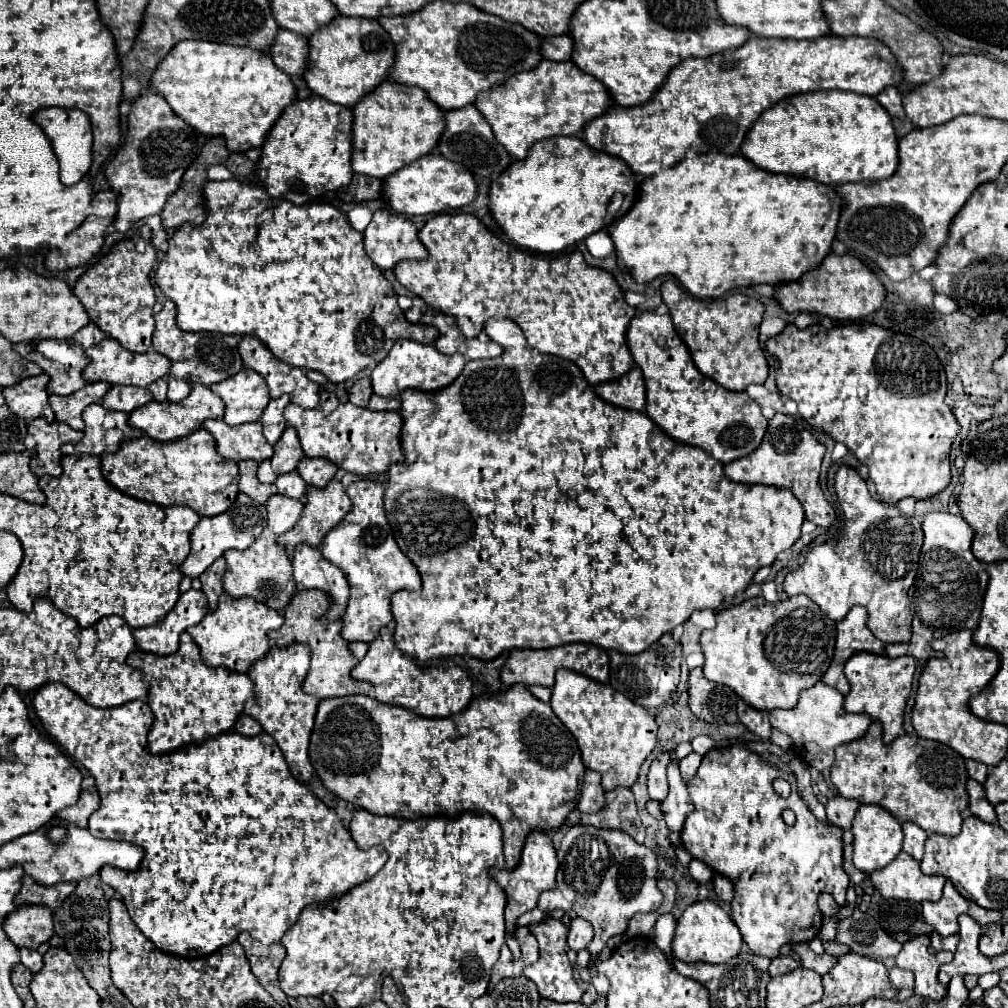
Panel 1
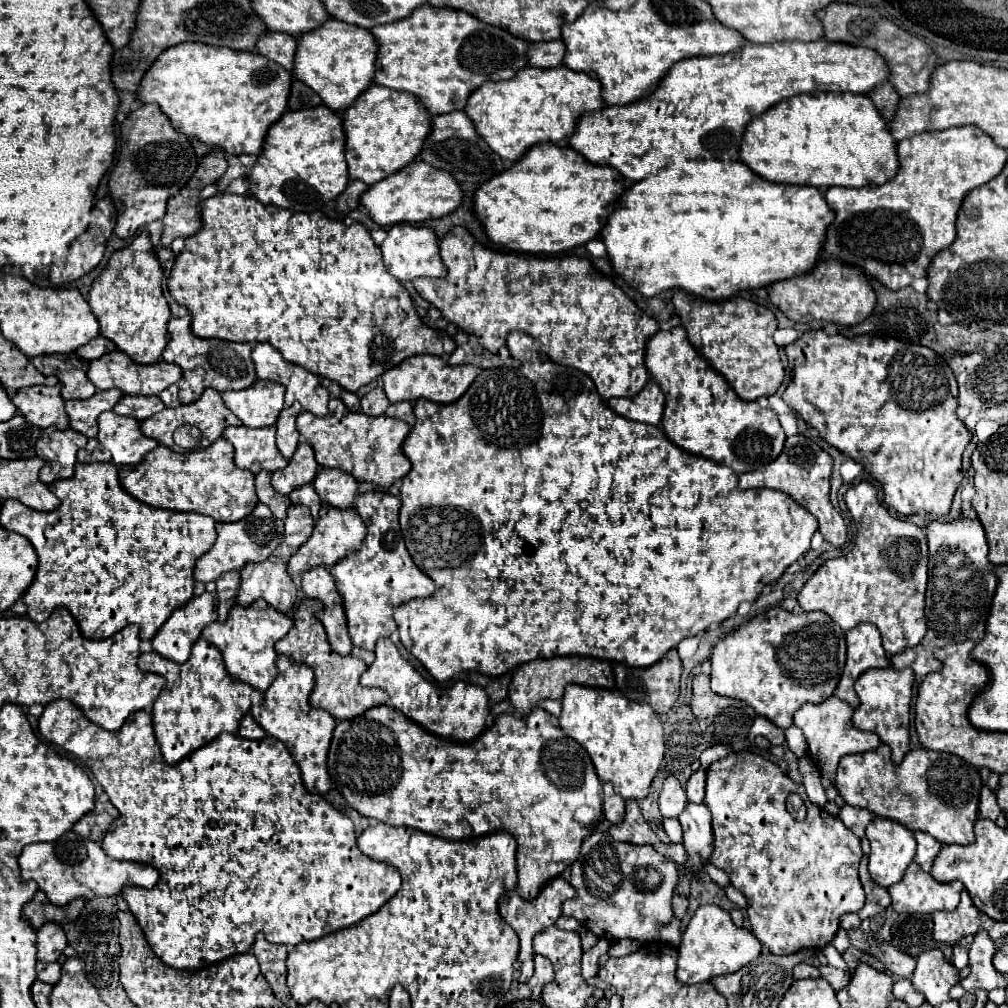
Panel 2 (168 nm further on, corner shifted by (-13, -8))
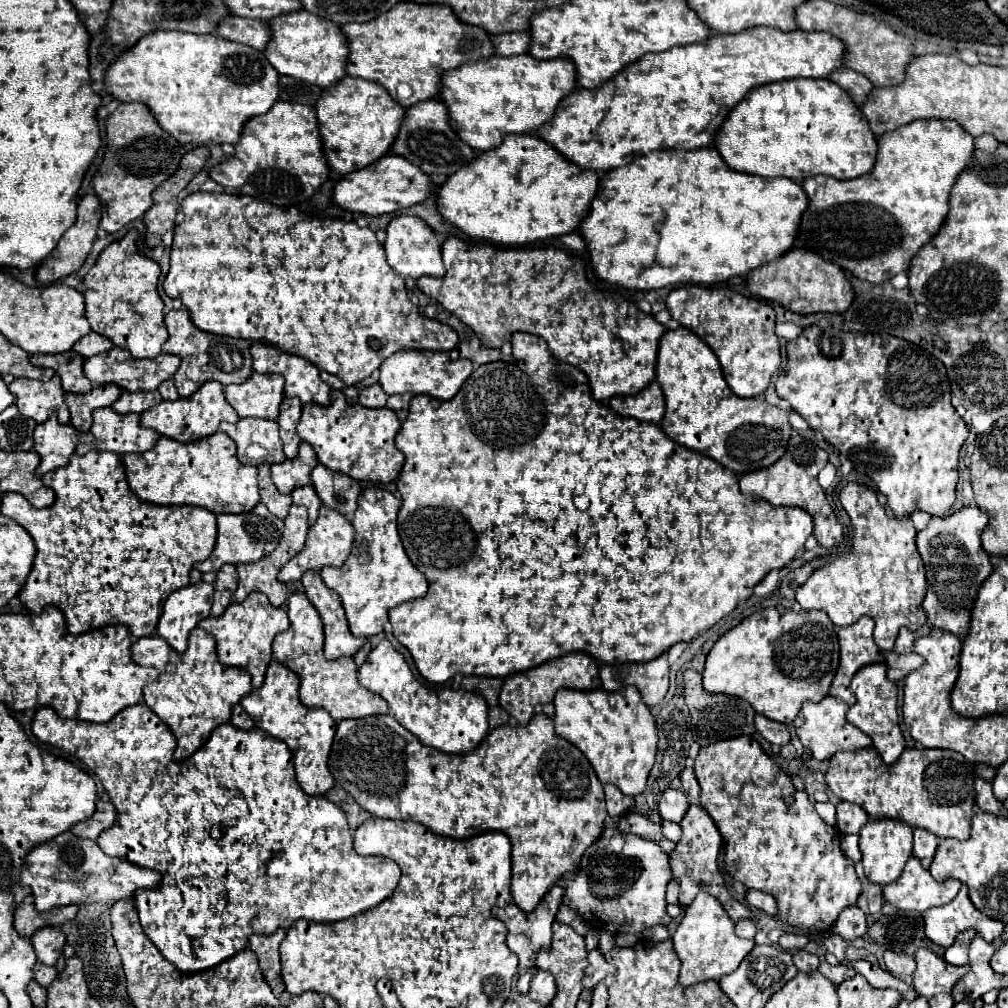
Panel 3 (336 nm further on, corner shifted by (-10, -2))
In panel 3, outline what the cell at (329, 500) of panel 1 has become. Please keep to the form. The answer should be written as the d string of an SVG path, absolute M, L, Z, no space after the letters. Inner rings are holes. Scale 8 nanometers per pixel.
M320 507L320 515L316 519L316 523L308 529L308 537L306 537L306 545L304 549L290 559L290 563L286 563L280 573L278 573L278 579L280 581L296 581L302 577L304 571L308 569L316 569L320 571L322 567L326 565L334 565L334 567L342 567L344 561L348 559L350 551L352 551L352 543L354 543L354 527L352 523L340 515L338 511L332 511L328 507Z

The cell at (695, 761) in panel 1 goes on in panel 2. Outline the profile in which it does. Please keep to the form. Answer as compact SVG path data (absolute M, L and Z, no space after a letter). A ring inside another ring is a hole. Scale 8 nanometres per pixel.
M703 767L691 775L685 791L691 803L703 803L703 797L705 797L705 769Z

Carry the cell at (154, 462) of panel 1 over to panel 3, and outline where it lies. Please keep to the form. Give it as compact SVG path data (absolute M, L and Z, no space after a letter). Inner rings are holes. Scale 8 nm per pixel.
M214 433L194 443L178 443L160 437L152 451L144 455L122 457L130 489L148 503L156 505L196 505L212 513L244 513L256 507L258 495L258 469L242 465L236 459L236 445L224 433Z

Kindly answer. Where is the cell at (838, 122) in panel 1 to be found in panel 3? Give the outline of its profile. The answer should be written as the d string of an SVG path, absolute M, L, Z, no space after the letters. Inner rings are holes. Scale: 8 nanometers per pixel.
M788 79L750 91L744 103L738 103L730 111L724 125L716 133L716 149L736 171L760 177L788 177L802 183L814 175L856 179L870 173L876 163L878 141L860 107L840 85L830 79Z

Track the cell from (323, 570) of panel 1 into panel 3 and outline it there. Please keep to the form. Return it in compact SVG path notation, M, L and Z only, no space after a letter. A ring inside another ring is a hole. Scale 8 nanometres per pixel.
M306 571L302 577L302 583L304 583L310 603L316 607L316 611L320 613L322 623L324 623L326 659L356 655L356 651L364 645L364 639L358 639L348 631L348 621L344 617L340 597L324 585L318 571Z

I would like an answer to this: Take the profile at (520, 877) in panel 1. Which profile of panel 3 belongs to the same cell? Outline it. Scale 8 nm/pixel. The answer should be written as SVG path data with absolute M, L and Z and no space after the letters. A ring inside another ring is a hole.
M554 885L546 895L544 899L538 903L538 907L534 911L522 911L518 905L510 903L508 907L494 907L494 917L498 917L506 927L508 927L508 947L518 955L520 959L520 973L522 971L528 971L534 967L536 963L536 953L544 947L550 947L550 941L552 941L552 923L556 919L556 913L558 913L558 907L562 903L562 895L564 895L564 889L560 885Z

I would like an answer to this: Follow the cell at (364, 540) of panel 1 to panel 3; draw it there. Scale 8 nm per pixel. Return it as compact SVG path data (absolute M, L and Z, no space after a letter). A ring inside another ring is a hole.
M380 487L362 489L360 503L358 503L358 509L356 509L354 519L352 519L352 527L354 527L356 535L354 535L354 547L352 547L350 559L344 563L344 567L324 567L320 571L322 581L326 583L326 587L330 587L332 591L338 593L338 597L342 601L342 607L346 611L350 631L356 637L380 635L384 631L384 625L388 621L388 611L392 607L400 605L402 601L424 597L426 591L428 591L426 577L412 565L412 561L408 559L408 555L402 547L402 541L400 541L400 535L398 535L398 529L396 529L398 509L400 509L400 499L394 497L390 491L380 489Z

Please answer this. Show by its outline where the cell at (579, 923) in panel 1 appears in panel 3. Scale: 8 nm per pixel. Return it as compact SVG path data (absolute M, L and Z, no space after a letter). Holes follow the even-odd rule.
M592 949L588 953L588 967L586 967L586 979L582 981L584 987L594 987L598 981L602 981L606 975L614 973L614 967L604 959L604 955L598 949Z

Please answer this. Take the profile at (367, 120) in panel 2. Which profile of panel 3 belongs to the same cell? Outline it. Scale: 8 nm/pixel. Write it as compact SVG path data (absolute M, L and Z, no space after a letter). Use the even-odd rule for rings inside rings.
M346 77L332 89L324 89L316 103L316 111L320 119L324 155L330 169L338 175L348 175L382 159L392 149L406 113L406 109L392 99L386 87L360 77Z

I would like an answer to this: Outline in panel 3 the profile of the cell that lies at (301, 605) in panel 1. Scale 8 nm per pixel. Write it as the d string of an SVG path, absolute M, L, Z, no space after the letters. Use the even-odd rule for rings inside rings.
M292 593L288 597L288 617L290 617L290 629L276 635L272 643L274 657L298 673L300 677L300 701L306 707L320 707L326 709L332 719L360 719L376 713L388 713L388 703L370 689L362 687L358 683L358 669L354 663L354 657L340 657L334 661L328 661L324 657L324 629L322 619L314 605L308 601L306 593Z

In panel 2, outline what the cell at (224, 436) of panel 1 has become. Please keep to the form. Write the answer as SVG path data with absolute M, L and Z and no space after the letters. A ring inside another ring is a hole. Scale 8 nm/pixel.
M227 427L223 437L233 443L235 447L235 465L239 469L247 469L251 473L259 471L277 471L287 467L287 459L279 453L275 445L275 427L261 427L249 429L241 427Z

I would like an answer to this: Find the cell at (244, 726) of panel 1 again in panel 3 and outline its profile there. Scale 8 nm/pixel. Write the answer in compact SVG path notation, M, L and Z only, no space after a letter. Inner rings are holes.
M236 705L236 707L232 709L230 723L232 723L234 727L238 727L238 729L244 729L244 731L248 731L248 729L252 729L252 727L254 727L254 723L252 723L250 715L244 711L244 707L242 707L242 705Z

